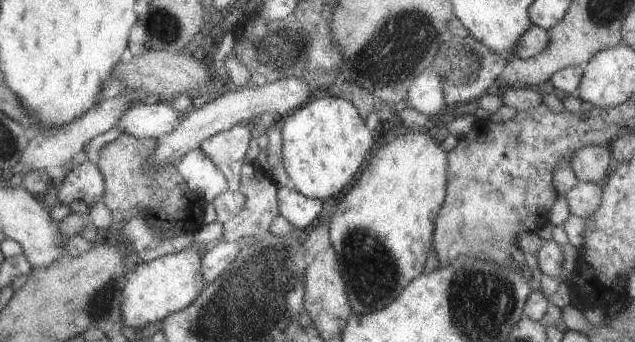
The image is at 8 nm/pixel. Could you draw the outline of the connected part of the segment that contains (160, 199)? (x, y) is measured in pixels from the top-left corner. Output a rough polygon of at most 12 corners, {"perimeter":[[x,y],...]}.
{"perimeter":[[129,132],[99,165],[115,219],[105,236],[137,255],[136,218],[160,241],[205,226],[209,202],[177,165],[152,164],[160,138]]}

